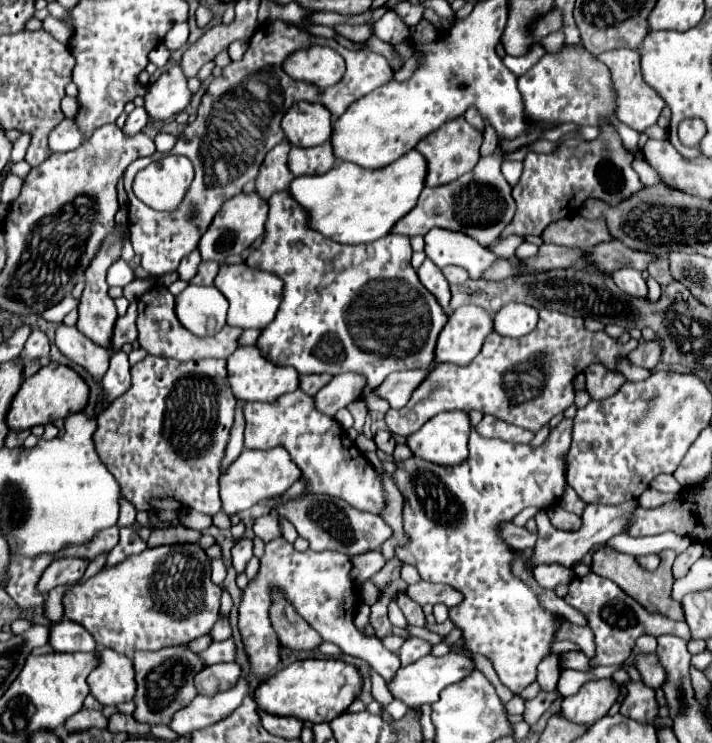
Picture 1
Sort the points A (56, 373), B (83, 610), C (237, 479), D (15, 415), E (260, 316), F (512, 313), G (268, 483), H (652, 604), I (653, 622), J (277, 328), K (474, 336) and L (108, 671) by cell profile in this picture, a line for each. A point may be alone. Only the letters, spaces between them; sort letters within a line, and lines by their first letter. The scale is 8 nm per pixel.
A D
B
C G
E
F
H
I
J
K
L

